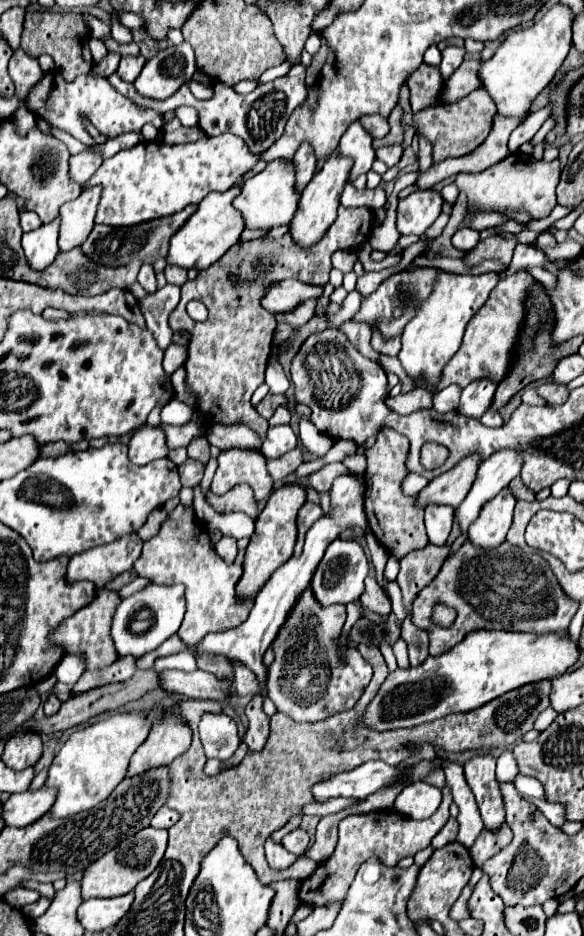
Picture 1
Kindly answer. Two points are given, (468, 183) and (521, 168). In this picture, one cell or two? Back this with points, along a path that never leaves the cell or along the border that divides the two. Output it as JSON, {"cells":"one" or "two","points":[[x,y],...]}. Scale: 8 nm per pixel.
{"cells":"one","points":[[485,181]]}

